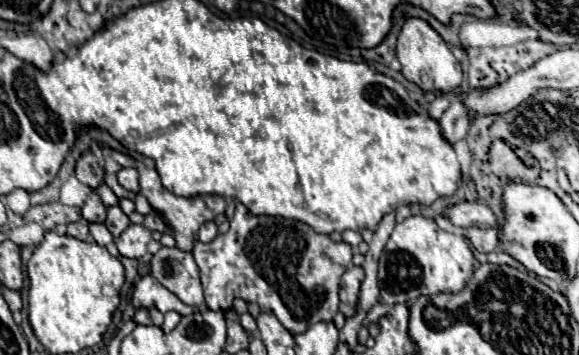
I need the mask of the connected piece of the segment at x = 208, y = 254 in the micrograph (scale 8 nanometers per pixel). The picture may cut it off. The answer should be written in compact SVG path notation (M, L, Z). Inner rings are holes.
M236 204L236 214L230 220L228 234L218 234L212 244L196 242L192 250L200 268L204 298L212 310L230 310L234 298L256 302L260 310L272 310L286 330L292 334L304 332L310 324L332 320L338 312L338 290L344 270L352 264L352 248L346 242L332 242L328 234L314 232L308 224L286 220L280 216L254 216L244 204Z

